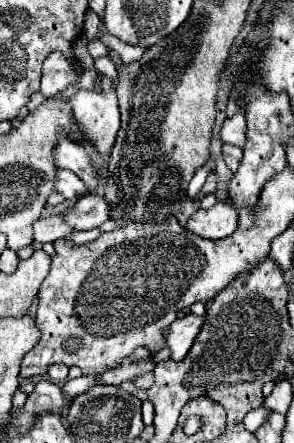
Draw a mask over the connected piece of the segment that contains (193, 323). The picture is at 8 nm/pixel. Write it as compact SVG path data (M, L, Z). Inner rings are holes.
M187 314L181 320L175 320L171 324L171 332L167 336L167 344L171 350L171 360L181 360L183 356L187 356L191 344L195 342L201 326L205 322L205 316L197 316L197 314Z

